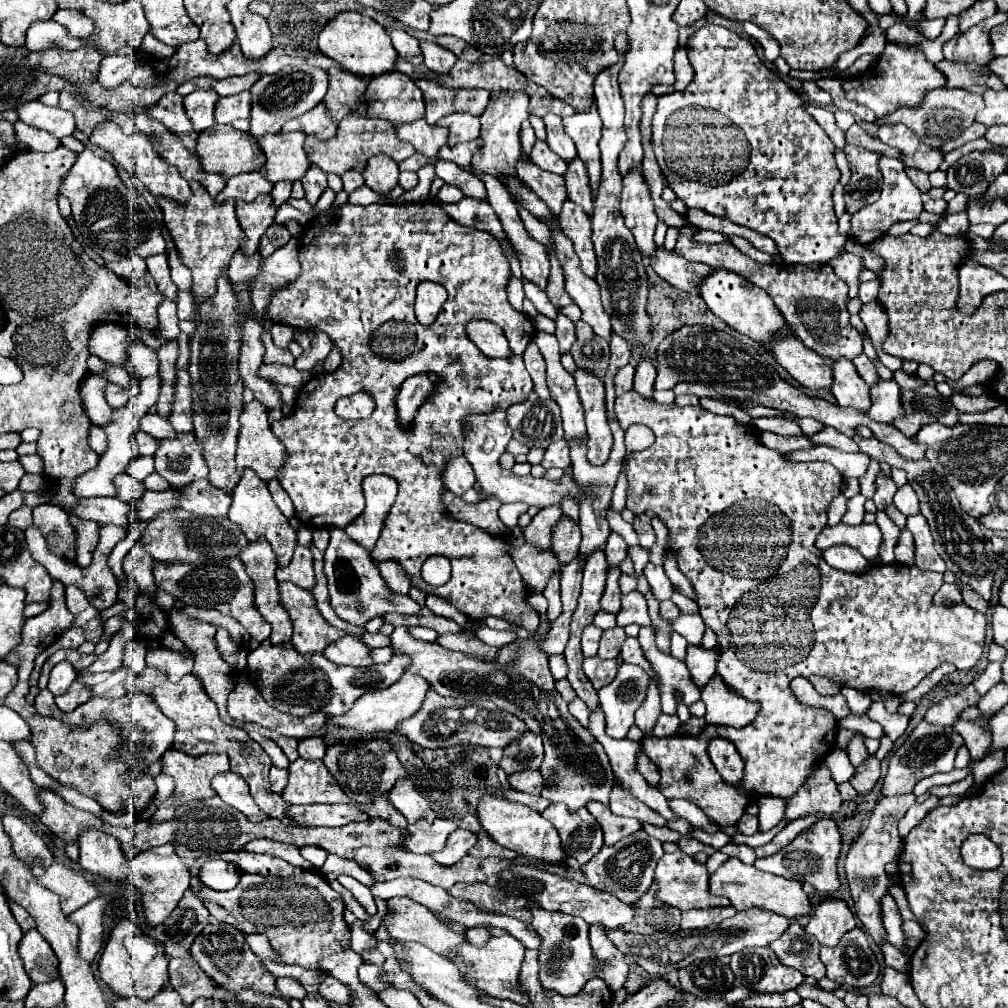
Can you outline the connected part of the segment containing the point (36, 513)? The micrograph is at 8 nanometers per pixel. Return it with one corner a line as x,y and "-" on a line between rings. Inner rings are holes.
49,503
37,505
33,509
33,523
37,523
35,527
41,529
53,553
57,553
63,559
73,561
75,531
69,523
67,513
61,507
49,505

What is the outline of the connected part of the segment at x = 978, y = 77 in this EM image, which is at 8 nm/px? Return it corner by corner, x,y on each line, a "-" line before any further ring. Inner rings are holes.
943,59
935,67
945,75
947,89
965,89
979,95
985,89
995,89
995,91
1005,89
1005,85
999,81
995,73
991,73
987,67
981,67
977,63
951,63

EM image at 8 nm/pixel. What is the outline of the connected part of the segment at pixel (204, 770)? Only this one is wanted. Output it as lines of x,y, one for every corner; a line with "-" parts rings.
169,749
163,755
163,771
171,773
175,779
173,803
183,805
195,799
209,799
215,795
211,779
219,769
229,769
229,759
225,755
201,755
191,757
187,753

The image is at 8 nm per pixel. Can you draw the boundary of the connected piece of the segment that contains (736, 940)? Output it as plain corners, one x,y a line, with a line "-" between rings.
751,907
749,911
741,911
731,919
725,919
705,929
691,929
691,931
677,931
677,933
653,933
653,935
633,935
621,929
609,929
607,933
611,941
625,955
629,955
637,965
641,965
649,975
663,977
671,973
673,969
681,969
689,965
693,959
733,955
745,947
769,947
773,939
779,939
785,933
785,929
789,929
789,923
791,919
785,919
785,915
777,915
773,911

